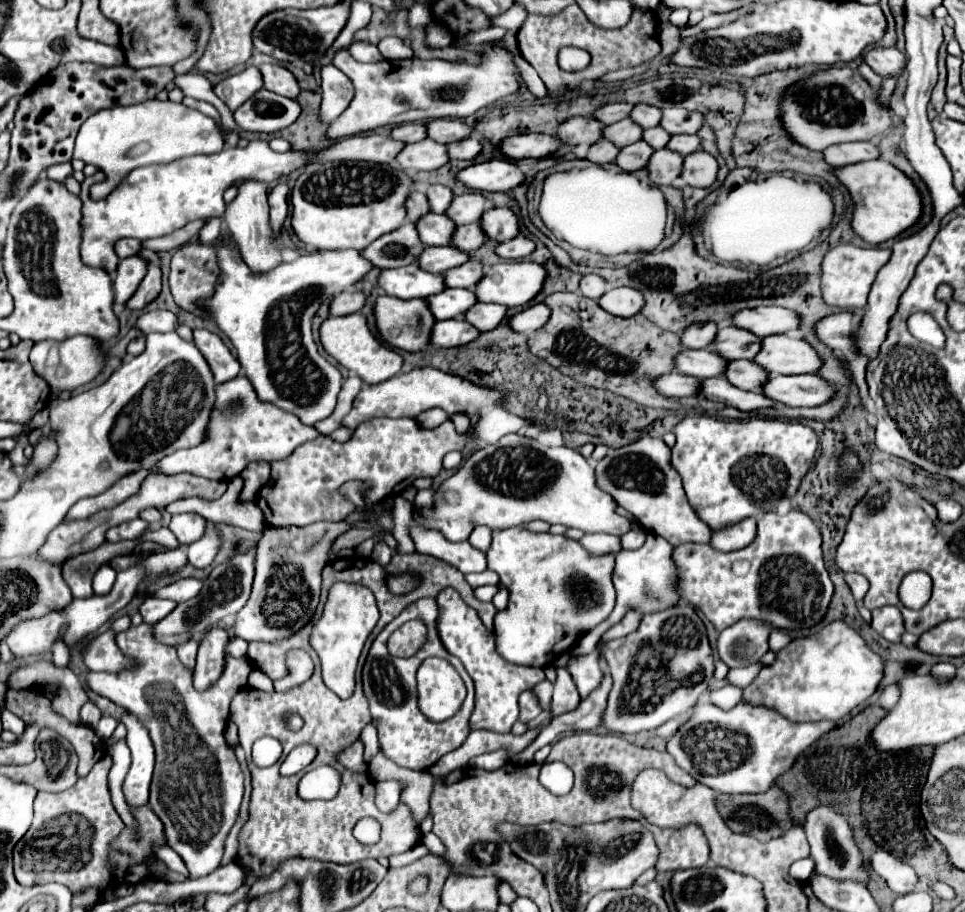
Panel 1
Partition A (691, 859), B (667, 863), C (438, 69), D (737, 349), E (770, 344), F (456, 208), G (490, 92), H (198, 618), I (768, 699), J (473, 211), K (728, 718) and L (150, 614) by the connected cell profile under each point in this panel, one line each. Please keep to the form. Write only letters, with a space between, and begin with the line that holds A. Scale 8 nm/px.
A B
C G
D
E
F J
H
I
K
L

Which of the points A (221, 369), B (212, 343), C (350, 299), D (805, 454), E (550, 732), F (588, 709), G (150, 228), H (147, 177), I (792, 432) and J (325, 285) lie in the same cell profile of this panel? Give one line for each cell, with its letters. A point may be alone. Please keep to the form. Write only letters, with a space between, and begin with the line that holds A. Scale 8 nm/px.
A B
C
D I
E F
G H
J

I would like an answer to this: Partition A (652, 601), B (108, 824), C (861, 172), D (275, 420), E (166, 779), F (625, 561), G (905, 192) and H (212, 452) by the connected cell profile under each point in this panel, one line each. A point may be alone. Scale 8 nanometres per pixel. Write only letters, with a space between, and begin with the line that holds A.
A F
B
C G
D H
E

